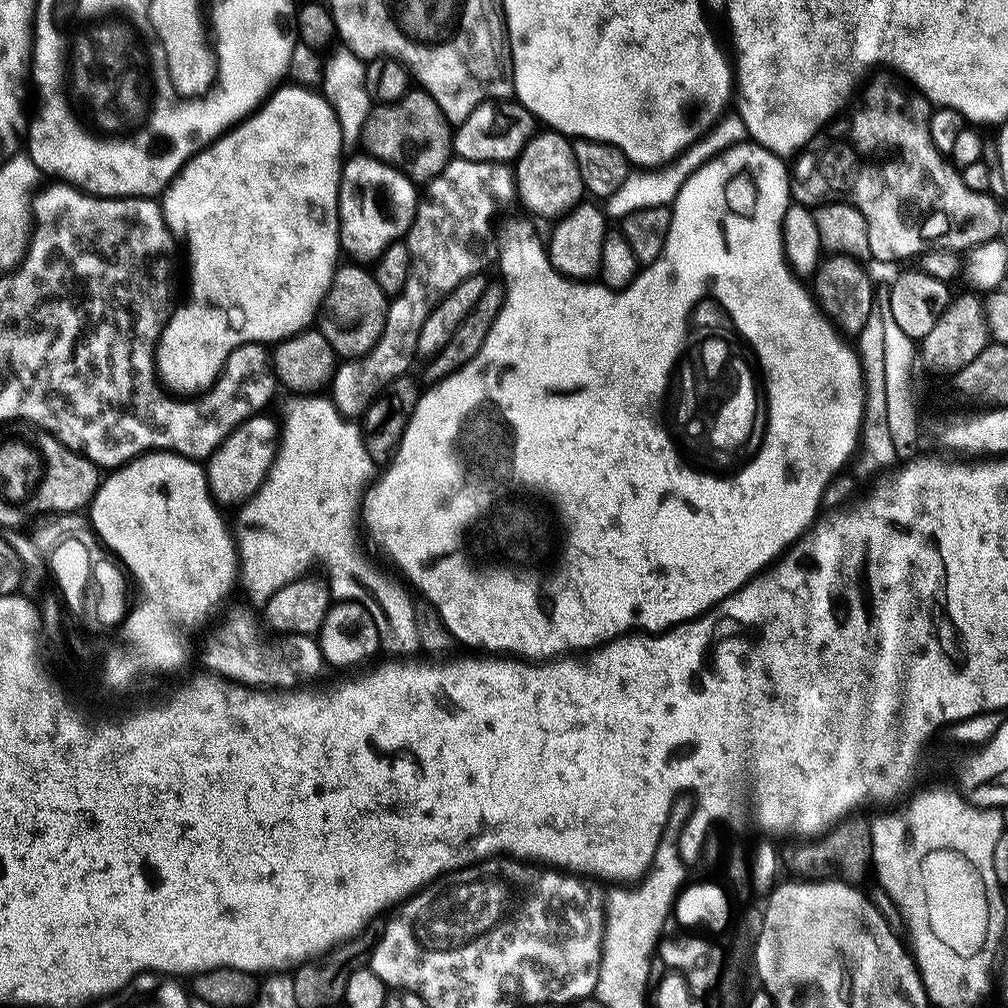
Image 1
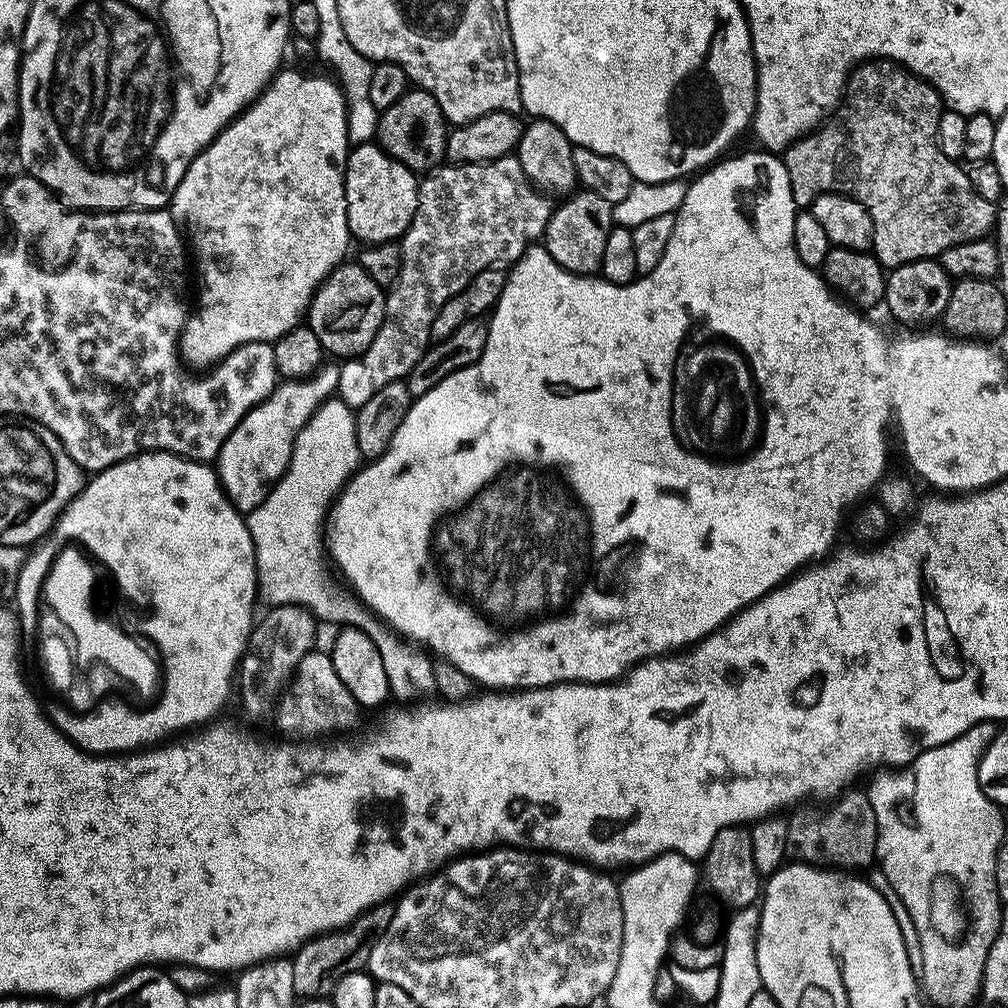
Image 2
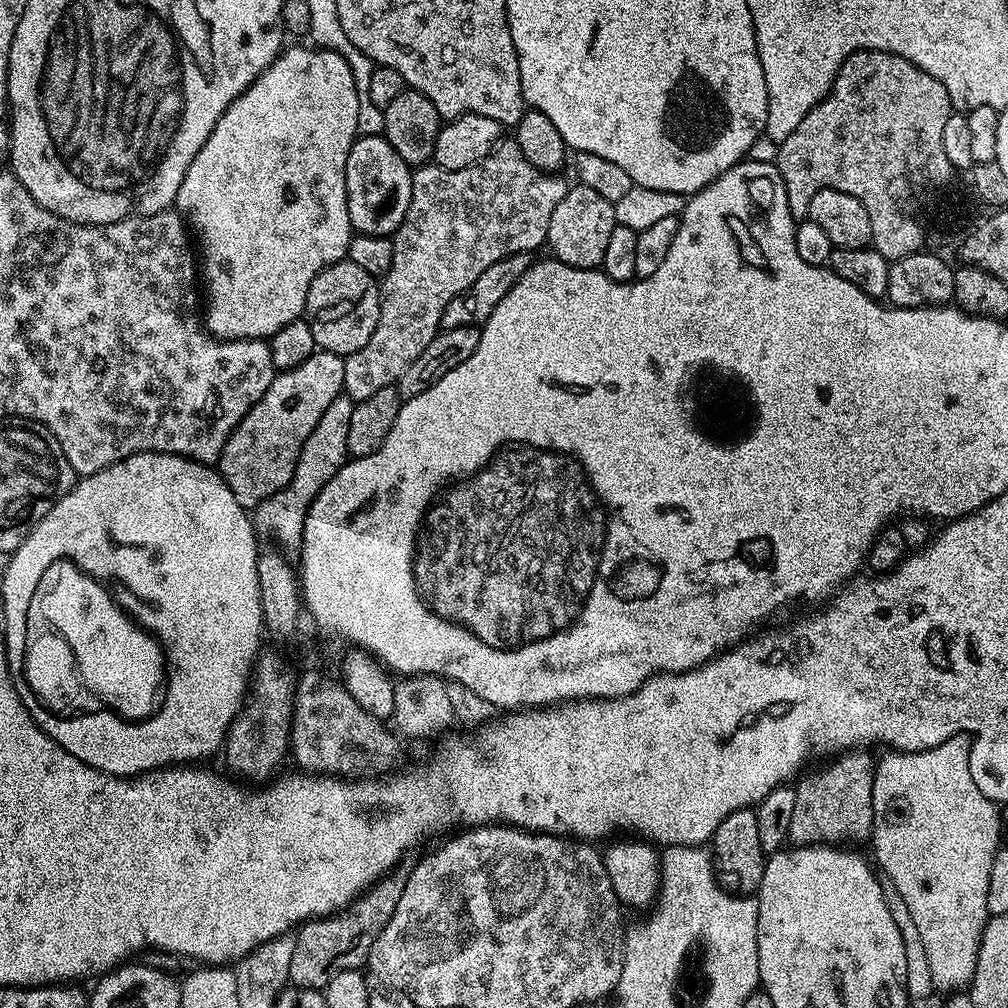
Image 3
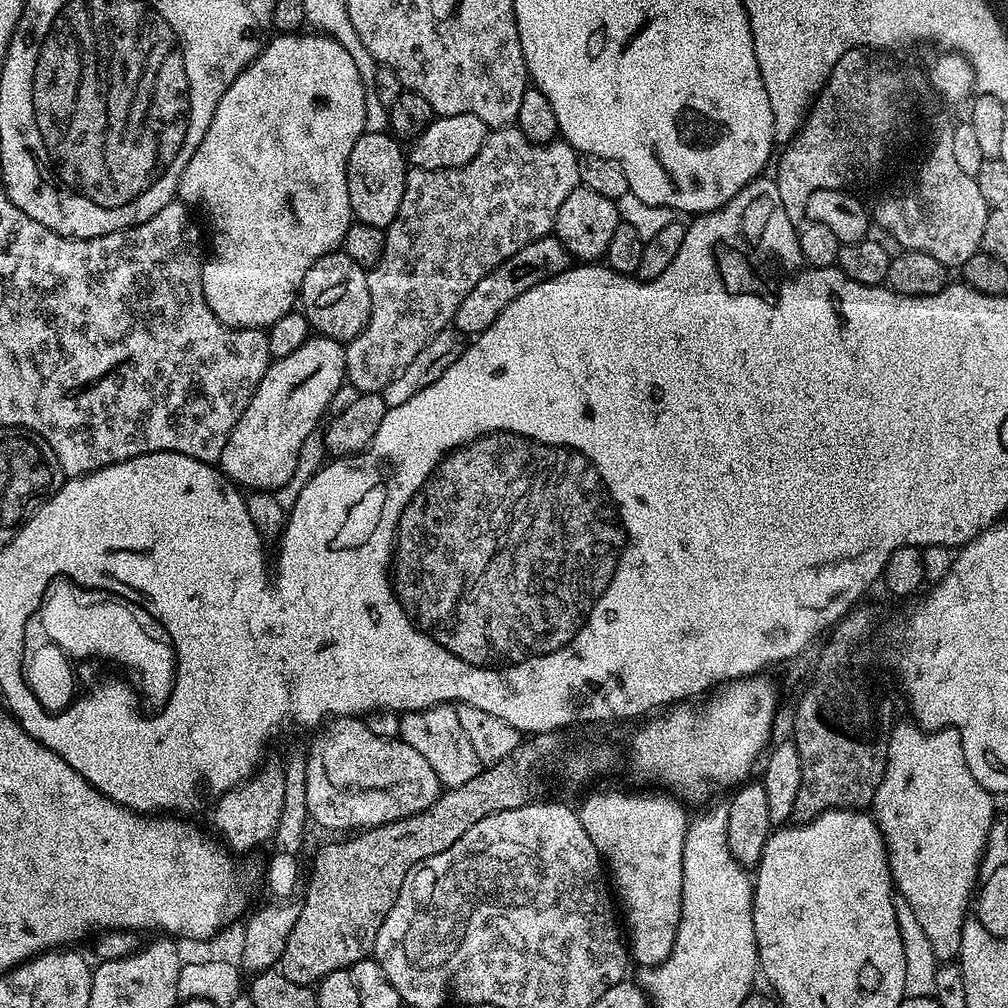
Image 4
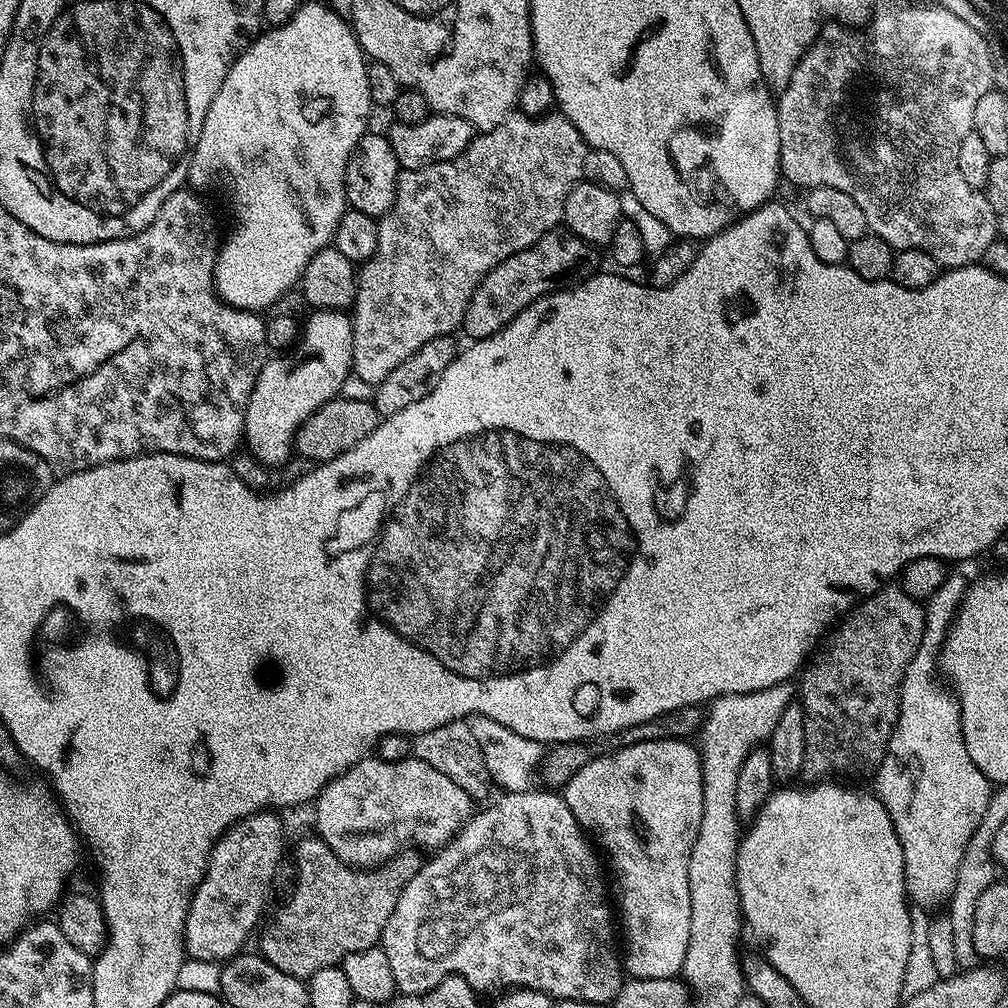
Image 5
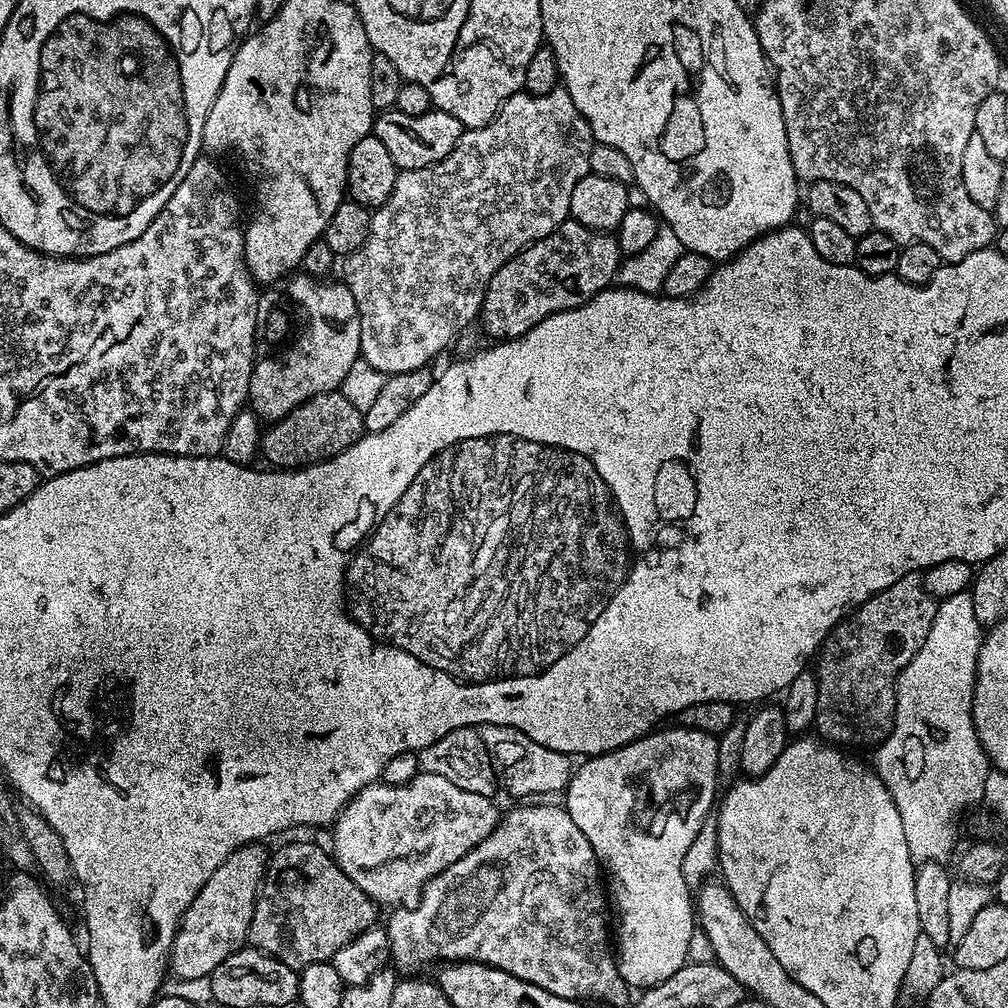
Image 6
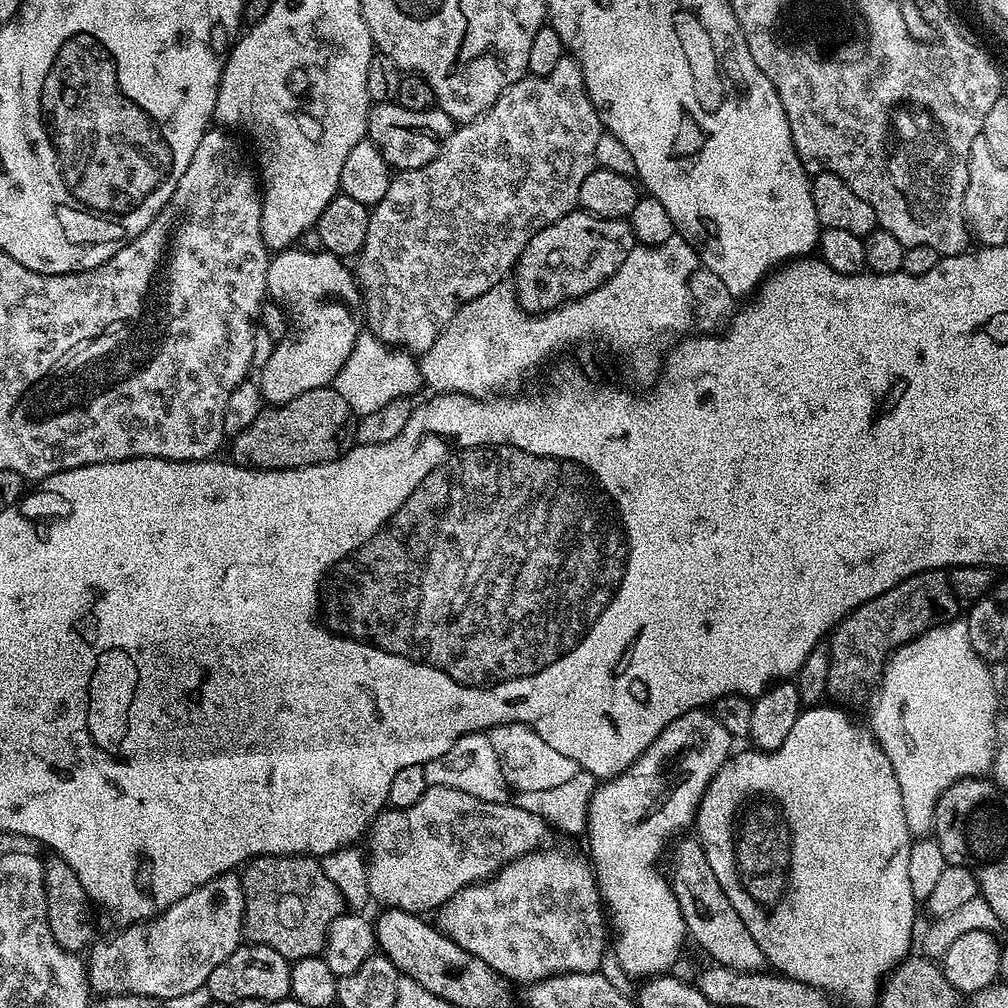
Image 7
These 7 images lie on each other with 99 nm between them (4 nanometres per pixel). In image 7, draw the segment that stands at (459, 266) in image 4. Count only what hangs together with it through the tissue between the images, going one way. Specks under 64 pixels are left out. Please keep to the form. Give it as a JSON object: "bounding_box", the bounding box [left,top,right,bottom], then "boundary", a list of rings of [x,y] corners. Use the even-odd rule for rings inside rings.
{"bounding_box":[354,54,601,354],"boundary":[[[566,54],[560,59],[558,66],[550,70],[548,76],[525,74],[521,80],[514,82],[514,86],[502,90],[494,106],[478,119],[461,123],[444,143],[442,151],[433,160],[426,162],[426,166],[397,171],[386,190],[386,198],[382,198],[382,202],[378,202],[371,209],[370,230],[366,230],[366,242],[355,261],[356,268],[354,264],[354,275],[362,297],[367,331],[378,337],[384,345],[409,354],[422,354],[430,350],[438,334],[448,325],[450,318],[454,318],[454,314],[462,305],[486,294],[486,290],[497,287],[503,281],[500,279],[515,269],[516,259],[522,254],[526,242],[534,238],[534,234],[538,234],[546,226],[556,224],[558,218],[562,218],[577,207],[582,182],[586,182],[586,174],[590,174],[593,168],[597,167],[594,146],[598,146],[601,131],[600,116],[594,110],[588,92],[584,88],[584,79],[578,62]]]}

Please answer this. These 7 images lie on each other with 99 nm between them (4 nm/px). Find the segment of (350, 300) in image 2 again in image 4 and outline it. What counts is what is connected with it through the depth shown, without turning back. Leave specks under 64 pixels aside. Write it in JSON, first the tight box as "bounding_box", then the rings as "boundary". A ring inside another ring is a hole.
{"bounding_box":[299,250,372,342],"boundary":[[[343,250],[328,252],[310,270],[306,270],[306,278],[302,278],[299,307],[308,320],[308,327],[313,333],[328,336],[331,340],[347,342],[360,336],[372,313],[370,306],[370,286],[368,272],[354,258],[350,258]]]}

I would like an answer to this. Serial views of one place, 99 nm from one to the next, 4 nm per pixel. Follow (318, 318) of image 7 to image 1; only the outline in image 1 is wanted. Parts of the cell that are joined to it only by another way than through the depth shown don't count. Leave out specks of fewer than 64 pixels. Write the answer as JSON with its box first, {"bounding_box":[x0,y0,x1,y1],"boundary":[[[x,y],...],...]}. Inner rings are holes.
{"bounding_box":[206,414,278,506],"boundary":[[[268,414],[254,415],[239,424],[206,460],[208,488],[212,491],[212,498],[217,505],[240,506],[250,499],[267,480],[277,447],[278,424],[277,421],[272,421]]]}

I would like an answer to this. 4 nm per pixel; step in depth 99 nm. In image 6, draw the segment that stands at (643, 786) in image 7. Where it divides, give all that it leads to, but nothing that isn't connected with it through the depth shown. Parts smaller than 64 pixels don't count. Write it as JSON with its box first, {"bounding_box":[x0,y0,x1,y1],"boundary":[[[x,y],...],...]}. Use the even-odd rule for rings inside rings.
{"bounding_box":[562,726,722,990],"boundary":[[[673,726],[670,730],[653,730],[646,736],[640,737],[632,744],[622,746],[613,752],[604,752],[601,756],[590,756],[583,761],[584,764],[575,769],[572,773],[572,780],[568,784],[562,796],[563,807],[568,809],[570,818],[574,818],[574,823],[578,825],[578,830],[586,834],[586,842],[594,850],[596,859],[600,861],[600,867],[606,873],[606,888],[610,893],[610,900],[616,903],[616,908],[620,911],[620,944],[618,940],[618,955],[616,965],[618,974],[628,984],[629,989],[643,990],[658,986],[658,982],[666,982],[670,974],[678,974],[682,965],[689,963],[688,951],[690,950],[690,938],[694,931],[694,892],[690,887],[690,881],[684,876],[682,862],[686,858],[686,850],[690,850],[690,842],[698,838],[698,830],[709,823],[714,812],[714,805],[718,800],[716,792],[716,779],[722,776],[720,771],[720,741],[715,735],[699,731],[696,728],[683,728]],[[662,730],[662,731],[661,731]],[[709,815],[709,816],[708,816]],[[664,868],[664,880],[660,876],[655,876],[655,872],[660,872]]]}

